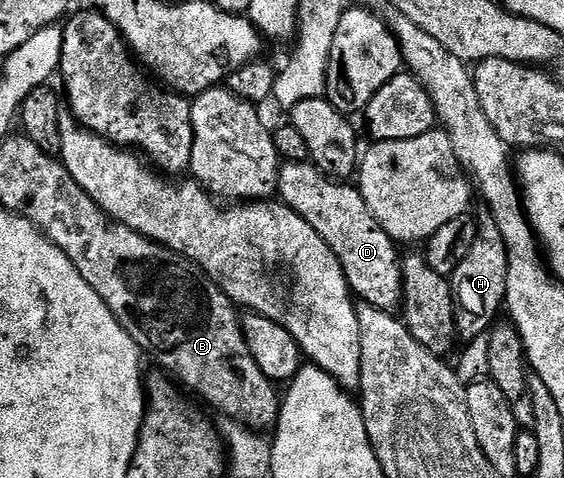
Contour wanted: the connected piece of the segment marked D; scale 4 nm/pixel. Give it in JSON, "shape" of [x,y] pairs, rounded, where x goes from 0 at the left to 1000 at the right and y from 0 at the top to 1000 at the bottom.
{"shape":[[[553,341],[496,345],[491,372],[496,425],[507,427],[530,456],[551,464],[551,475],[573,496],[573,506],[594,523],[608,573],[615,573],[619,605],[635,630],[665,640],[681,653],[702,655],[713,642],[718,609],[711,575],[713,538],[704,536],[706,513],[665,464],[665,448],[651,439],[638,391],[585,372],[557,351]]]}

